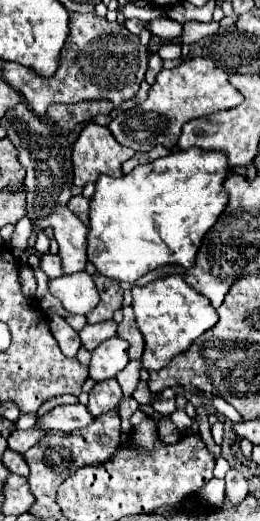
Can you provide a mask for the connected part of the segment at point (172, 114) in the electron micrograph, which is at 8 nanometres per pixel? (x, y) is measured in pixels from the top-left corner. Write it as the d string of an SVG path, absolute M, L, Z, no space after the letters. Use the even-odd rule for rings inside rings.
M192 58L178 68L162 70L156 78L156 84L150 88L148 98L142 104L120 112L108 124L108 128L122 146L128 146L132 150L146 152L152 150L156 144L172 150L186 122L220 110L236 108L242 100L244 96L228 82L228 74L220 70L210 58Z

